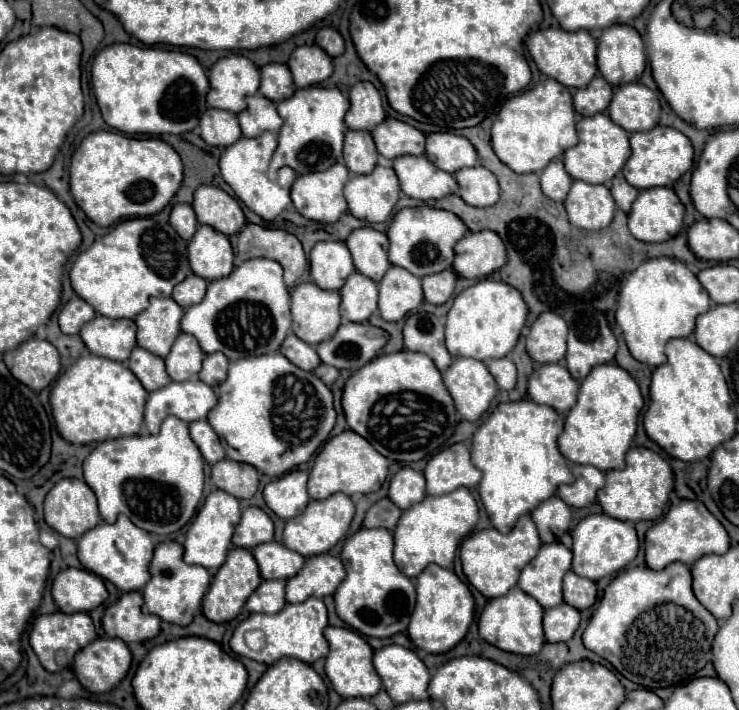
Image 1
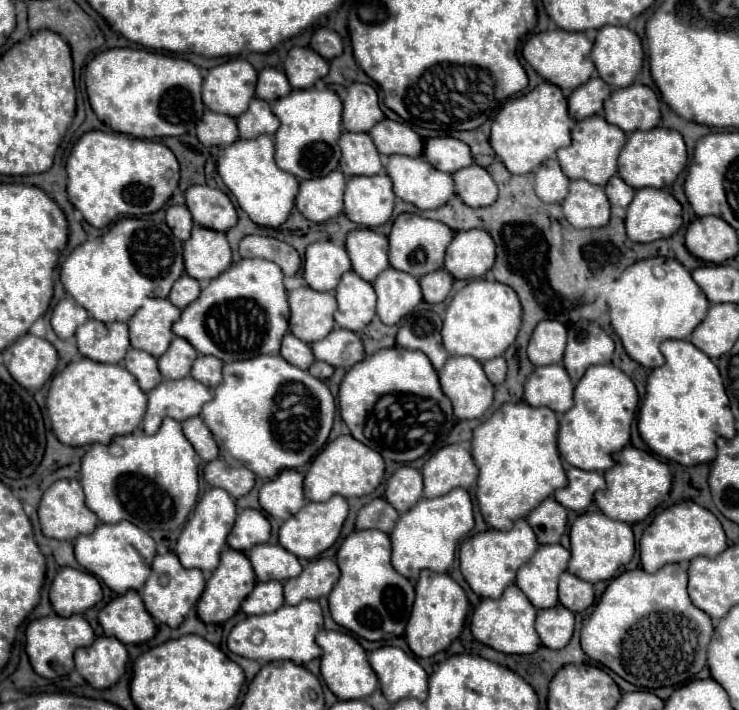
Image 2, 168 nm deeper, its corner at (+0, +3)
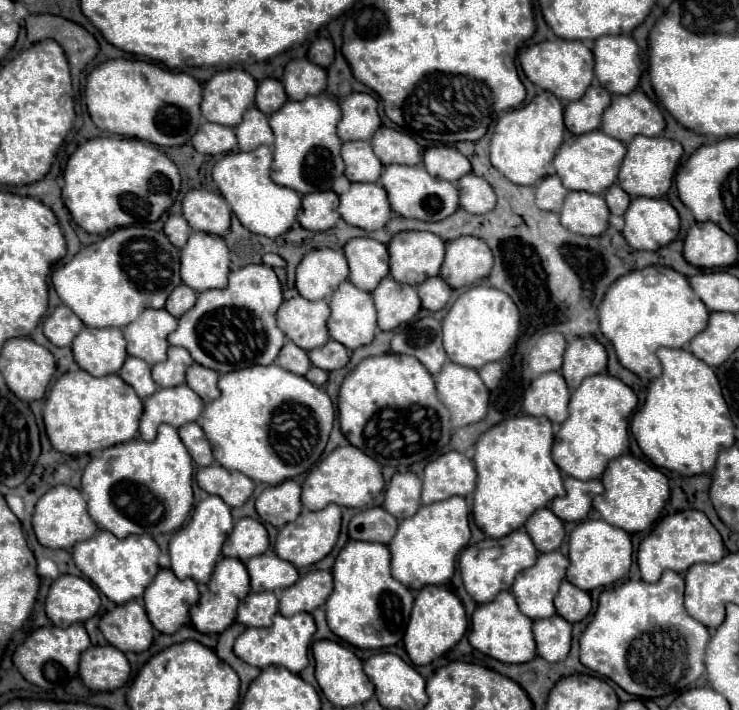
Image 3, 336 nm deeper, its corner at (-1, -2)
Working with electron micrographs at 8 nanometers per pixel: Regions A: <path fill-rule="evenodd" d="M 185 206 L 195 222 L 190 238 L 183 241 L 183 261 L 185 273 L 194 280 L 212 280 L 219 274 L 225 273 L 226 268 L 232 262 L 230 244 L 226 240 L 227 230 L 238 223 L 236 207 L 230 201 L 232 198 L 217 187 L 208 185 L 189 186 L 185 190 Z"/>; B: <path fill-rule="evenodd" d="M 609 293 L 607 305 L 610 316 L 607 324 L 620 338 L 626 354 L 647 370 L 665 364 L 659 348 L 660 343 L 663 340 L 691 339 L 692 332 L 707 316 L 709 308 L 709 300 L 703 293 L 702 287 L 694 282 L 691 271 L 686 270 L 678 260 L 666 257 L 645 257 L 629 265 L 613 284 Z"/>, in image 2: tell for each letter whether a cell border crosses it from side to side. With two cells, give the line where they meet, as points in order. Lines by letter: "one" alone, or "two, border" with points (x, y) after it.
A: two, border (195, 225), (204, 225), (224, 232)
B: one

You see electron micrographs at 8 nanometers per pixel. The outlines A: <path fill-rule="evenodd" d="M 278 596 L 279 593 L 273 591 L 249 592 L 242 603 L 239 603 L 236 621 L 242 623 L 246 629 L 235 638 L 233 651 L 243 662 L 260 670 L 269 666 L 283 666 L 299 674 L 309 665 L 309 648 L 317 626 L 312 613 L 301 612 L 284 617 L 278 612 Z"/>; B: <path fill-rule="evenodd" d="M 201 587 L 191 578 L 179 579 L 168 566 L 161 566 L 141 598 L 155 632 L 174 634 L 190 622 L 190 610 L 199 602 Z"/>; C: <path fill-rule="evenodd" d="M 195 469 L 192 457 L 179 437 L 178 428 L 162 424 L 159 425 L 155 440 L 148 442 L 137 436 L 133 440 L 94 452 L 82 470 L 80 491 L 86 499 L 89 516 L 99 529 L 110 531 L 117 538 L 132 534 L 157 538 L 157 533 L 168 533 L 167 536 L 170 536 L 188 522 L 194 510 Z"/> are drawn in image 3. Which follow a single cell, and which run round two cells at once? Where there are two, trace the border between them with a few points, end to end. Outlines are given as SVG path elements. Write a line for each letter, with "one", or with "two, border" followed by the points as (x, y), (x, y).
A: two, border (278, 612), (273, 616), (273, 621), (268, 626), (245, 627)
B: one
C: one

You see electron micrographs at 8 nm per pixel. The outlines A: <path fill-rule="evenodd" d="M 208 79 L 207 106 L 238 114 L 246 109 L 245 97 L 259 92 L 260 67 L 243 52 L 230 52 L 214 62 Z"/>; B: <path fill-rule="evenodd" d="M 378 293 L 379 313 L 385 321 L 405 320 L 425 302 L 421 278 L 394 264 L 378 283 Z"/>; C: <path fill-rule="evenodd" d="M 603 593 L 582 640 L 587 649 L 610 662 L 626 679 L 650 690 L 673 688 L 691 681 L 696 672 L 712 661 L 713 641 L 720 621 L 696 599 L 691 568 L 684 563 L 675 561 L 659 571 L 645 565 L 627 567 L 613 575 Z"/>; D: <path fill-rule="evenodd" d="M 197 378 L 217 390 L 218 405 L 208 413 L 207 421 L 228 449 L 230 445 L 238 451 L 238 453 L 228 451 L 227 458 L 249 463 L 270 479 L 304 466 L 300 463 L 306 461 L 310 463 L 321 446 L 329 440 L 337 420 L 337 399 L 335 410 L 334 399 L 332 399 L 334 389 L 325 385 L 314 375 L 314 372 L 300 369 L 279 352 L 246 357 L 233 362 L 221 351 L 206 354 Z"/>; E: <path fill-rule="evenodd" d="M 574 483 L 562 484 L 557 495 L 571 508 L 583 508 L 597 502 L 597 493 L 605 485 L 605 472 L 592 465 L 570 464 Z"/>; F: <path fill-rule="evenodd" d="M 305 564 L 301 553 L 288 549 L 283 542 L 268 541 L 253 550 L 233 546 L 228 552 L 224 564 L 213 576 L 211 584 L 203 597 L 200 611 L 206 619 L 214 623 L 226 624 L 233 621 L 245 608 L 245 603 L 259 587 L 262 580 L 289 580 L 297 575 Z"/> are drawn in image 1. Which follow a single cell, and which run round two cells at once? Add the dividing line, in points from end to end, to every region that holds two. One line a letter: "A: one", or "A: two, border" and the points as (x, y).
A: one
B: one
C: one
D: two, border (231, 362), (226, 371), (227, 377), (215, 388)
E: one
F: two, border (251, 550), (258, 572), (263, 579)

